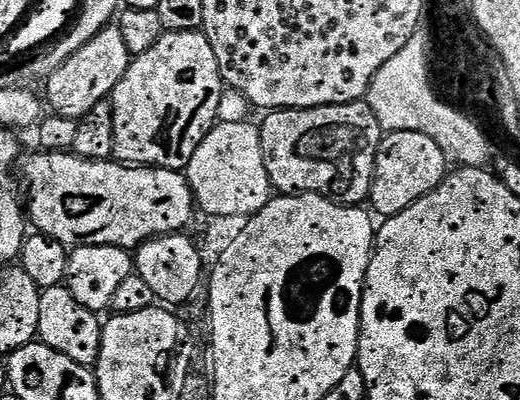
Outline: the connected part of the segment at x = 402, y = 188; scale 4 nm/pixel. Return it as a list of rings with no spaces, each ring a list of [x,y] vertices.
[[[389,132],[381,139],[380,153],[376,155],[371,207],[377,213],[380,211],[381,217],[396,216],[435,190],[449,172],[448,153],[439,148],[433,137],[418,132]]]

